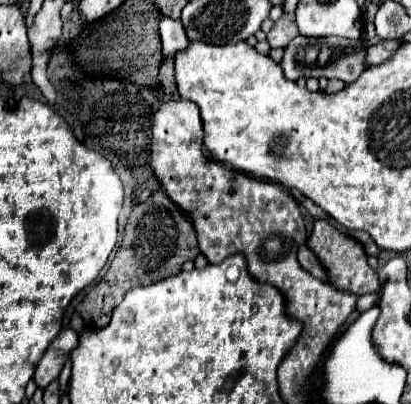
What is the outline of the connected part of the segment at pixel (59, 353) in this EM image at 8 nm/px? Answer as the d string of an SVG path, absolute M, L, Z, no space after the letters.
M63 328L61 334L49 344L47 352L43 354L43 358L37 364L35 382L39 388L45 388L47 384L51 384L59 376L61 368L65 366L65 362L69 358L69 352L77 344L79 344L79 334L73 328Z

